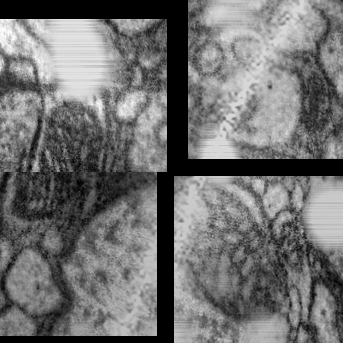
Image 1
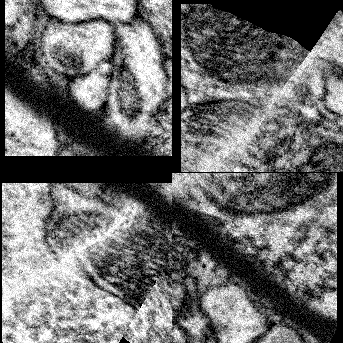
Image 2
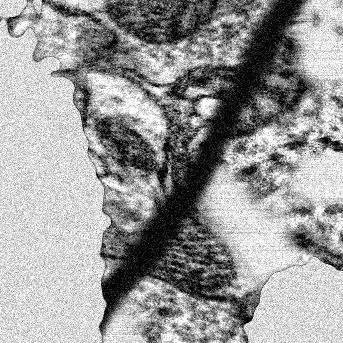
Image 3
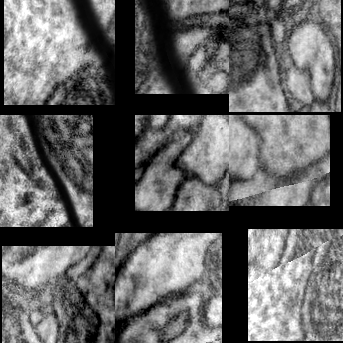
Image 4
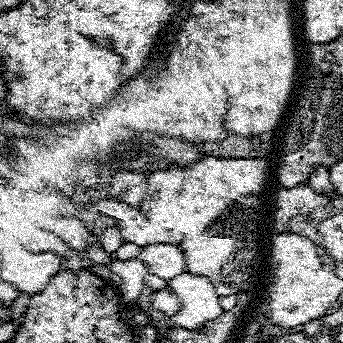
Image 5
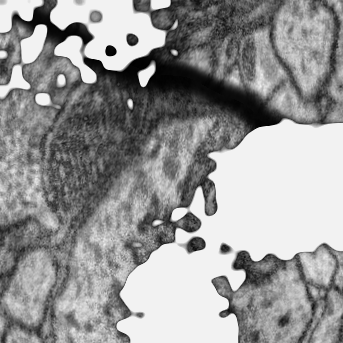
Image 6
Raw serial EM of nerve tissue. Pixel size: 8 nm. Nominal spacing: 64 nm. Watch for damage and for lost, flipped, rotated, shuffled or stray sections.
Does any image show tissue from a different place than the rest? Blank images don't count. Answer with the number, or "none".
5

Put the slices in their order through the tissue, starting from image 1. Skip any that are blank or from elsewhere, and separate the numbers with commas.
1, 3, 4, 2, 6

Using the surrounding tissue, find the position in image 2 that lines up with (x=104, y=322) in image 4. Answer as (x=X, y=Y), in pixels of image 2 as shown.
(x=247, y=101)

